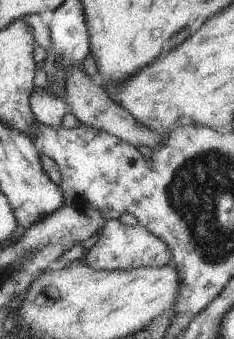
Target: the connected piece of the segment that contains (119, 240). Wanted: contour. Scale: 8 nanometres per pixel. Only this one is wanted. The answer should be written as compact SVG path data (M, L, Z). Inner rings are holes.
M107 220L100 231L98 241L84 253L85 263L95 270L116 271L140 269L140 267L164 267L172 259L170 247L152 235L142 225L124 225L120 220Z

